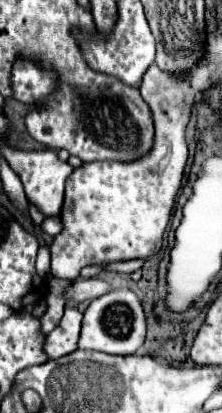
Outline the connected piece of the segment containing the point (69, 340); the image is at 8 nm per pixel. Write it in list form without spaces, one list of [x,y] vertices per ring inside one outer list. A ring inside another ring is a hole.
[[[69,305],[65,307],[65,315],[61,319],[61,325],[57,325],[47,335],[45,351],[47,351],[49,359],[59,359],[59,357],[69,355],[77,349],[81,319],[83,319],[83,313],[77,307],[69,307]]]

